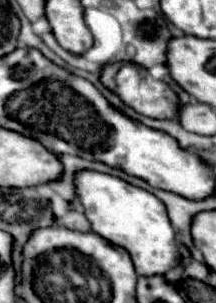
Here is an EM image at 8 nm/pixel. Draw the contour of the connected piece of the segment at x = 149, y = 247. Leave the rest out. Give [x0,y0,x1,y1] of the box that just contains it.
[73,170,181,276]

